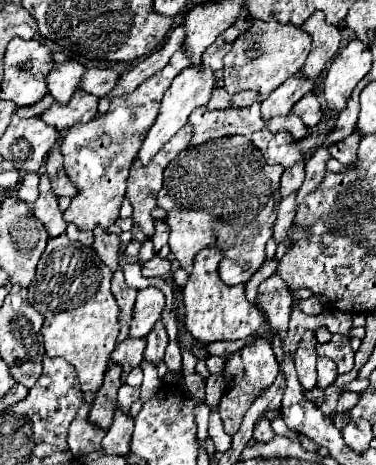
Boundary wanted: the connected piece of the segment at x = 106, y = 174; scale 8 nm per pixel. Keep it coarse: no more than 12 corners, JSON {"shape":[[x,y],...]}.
{"shape":[[178,49],[104,117],[60,145],[80,193],[64,221],[80,231],[118,219],[128,171],[166,87]]}

